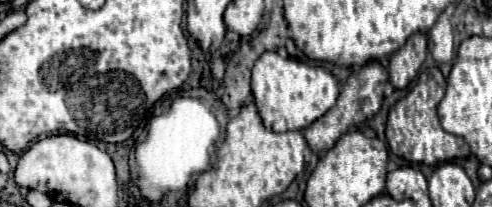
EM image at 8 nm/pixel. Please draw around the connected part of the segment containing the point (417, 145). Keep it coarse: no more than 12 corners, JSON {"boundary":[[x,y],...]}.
{"boundary":[[425,68],[391,106],[387,142],[407,162],[469,156],[461,136],[441,128],[445,78]]}

